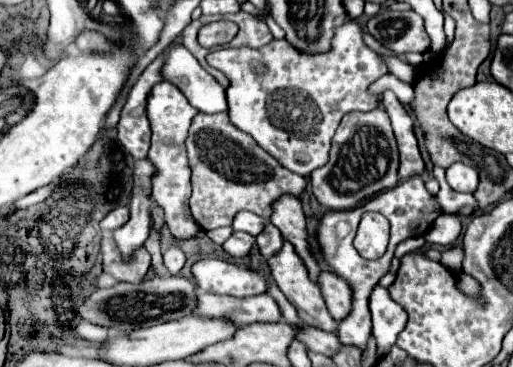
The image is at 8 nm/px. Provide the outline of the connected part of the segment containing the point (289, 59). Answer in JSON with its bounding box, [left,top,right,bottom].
[206,21,390,177]

